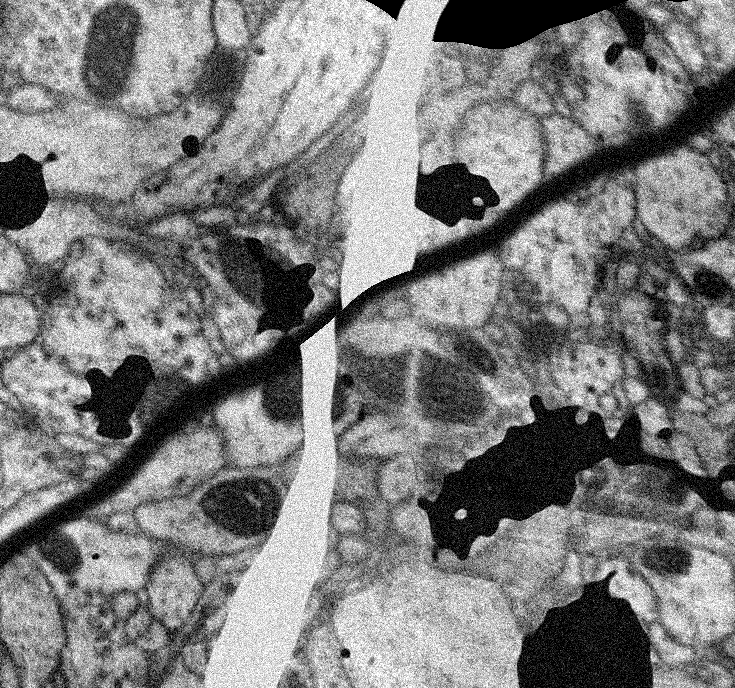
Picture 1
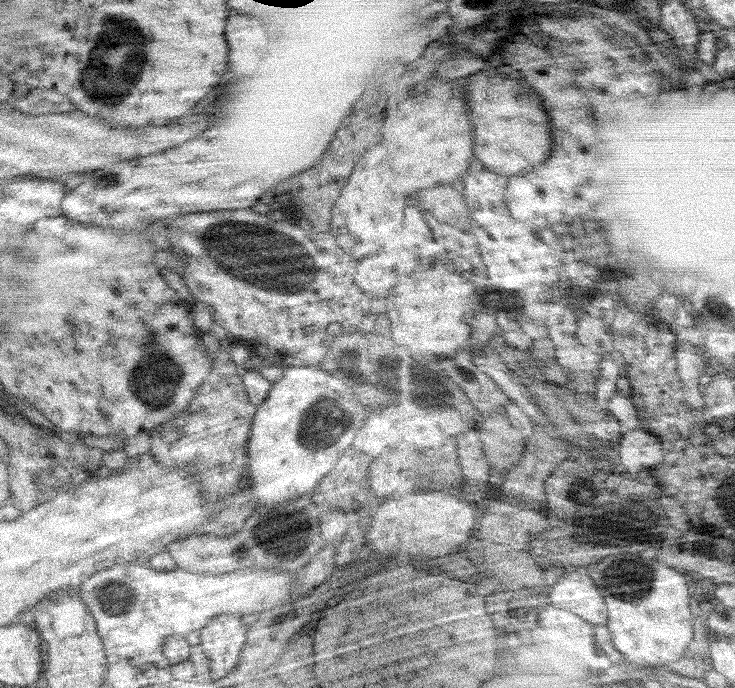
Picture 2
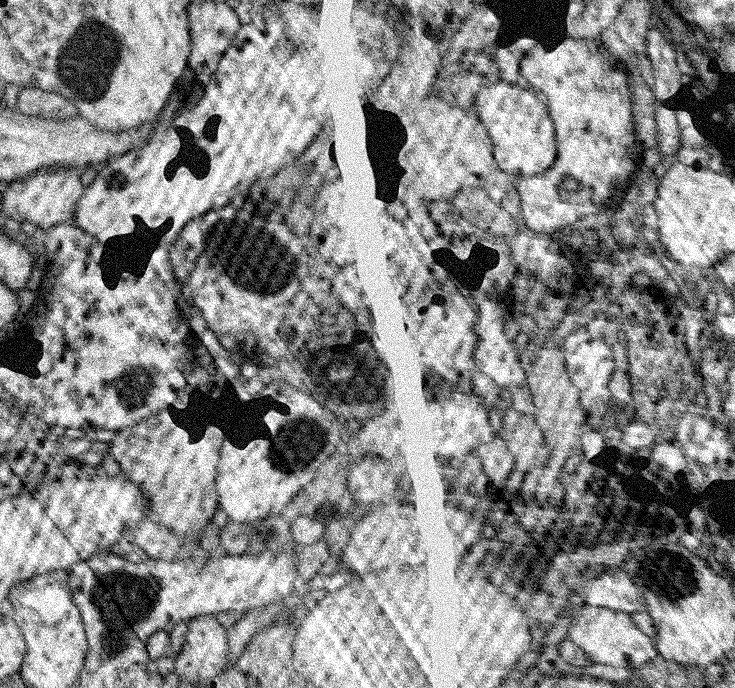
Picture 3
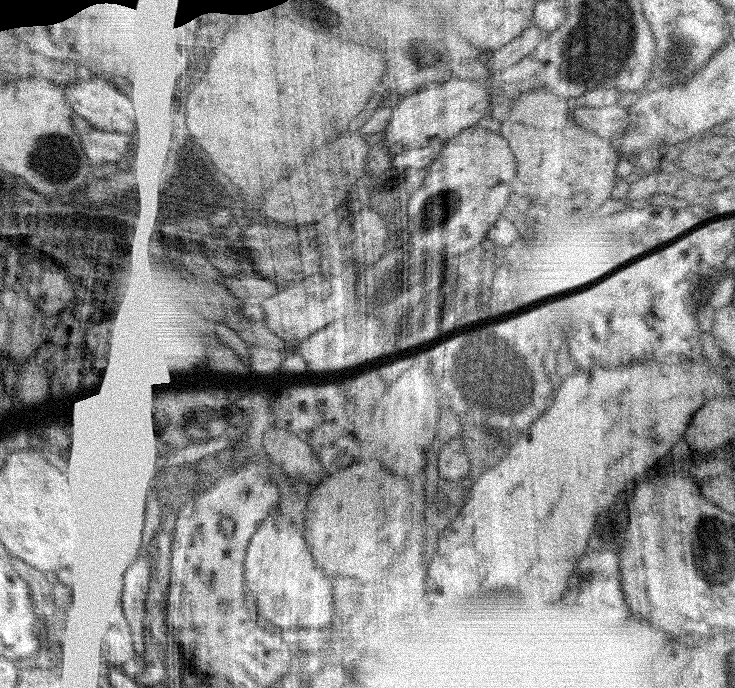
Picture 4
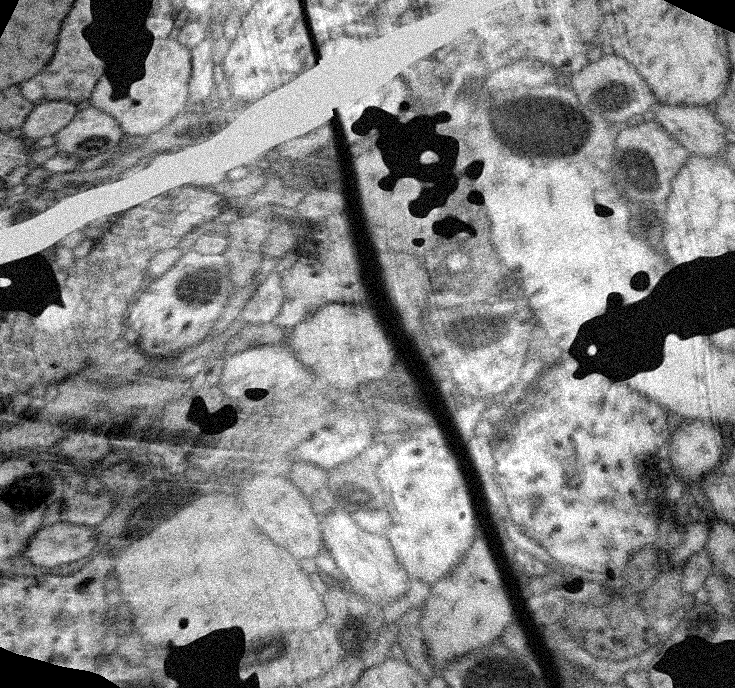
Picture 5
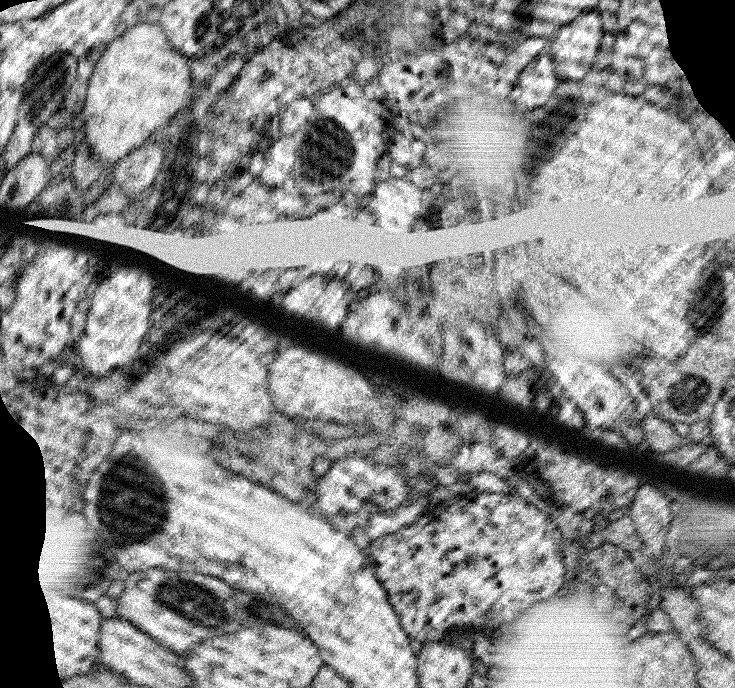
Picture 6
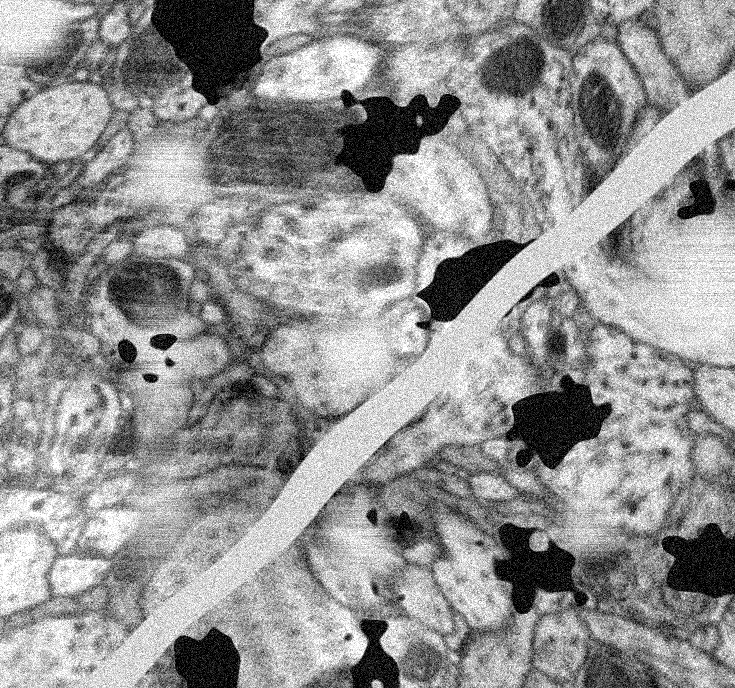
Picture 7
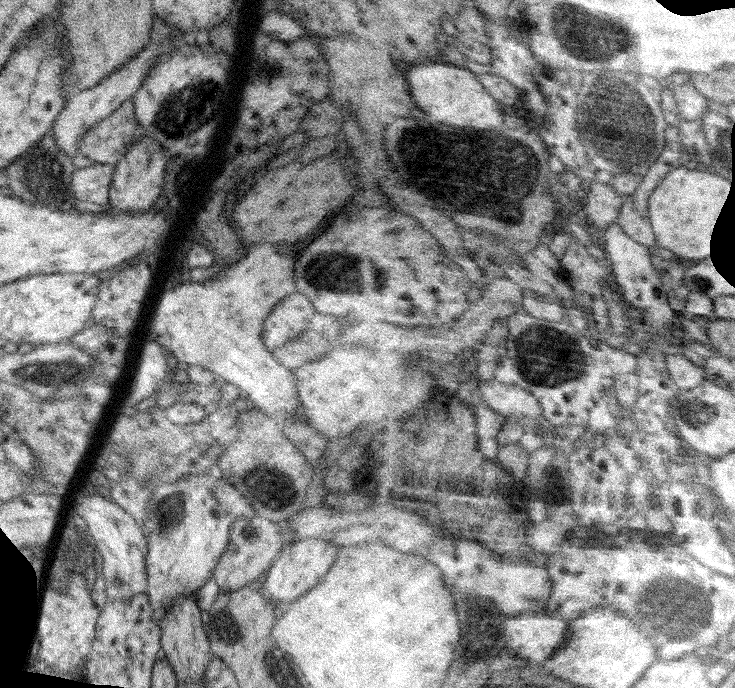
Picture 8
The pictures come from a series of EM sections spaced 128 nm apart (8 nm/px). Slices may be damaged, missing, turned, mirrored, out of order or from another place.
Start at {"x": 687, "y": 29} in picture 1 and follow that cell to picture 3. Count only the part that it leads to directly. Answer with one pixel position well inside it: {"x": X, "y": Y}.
{"x": 669, "y": 89}

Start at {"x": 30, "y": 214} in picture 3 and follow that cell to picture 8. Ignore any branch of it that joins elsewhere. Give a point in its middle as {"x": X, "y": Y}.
{"x": 91, "y": 184}

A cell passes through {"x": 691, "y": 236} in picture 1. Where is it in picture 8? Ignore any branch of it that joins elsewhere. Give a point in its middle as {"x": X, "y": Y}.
{"x": 697, "y": 215}

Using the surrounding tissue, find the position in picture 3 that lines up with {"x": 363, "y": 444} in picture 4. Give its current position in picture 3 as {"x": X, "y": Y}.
{"x": 419, "y": 220}

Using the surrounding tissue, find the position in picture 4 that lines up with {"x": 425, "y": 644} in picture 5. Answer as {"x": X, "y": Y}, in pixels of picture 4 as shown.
{"x": 511, "y": 65}

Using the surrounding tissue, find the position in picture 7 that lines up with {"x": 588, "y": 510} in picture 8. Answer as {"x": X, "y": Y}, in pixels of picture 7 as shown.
{"x": 87, "y": 457}

